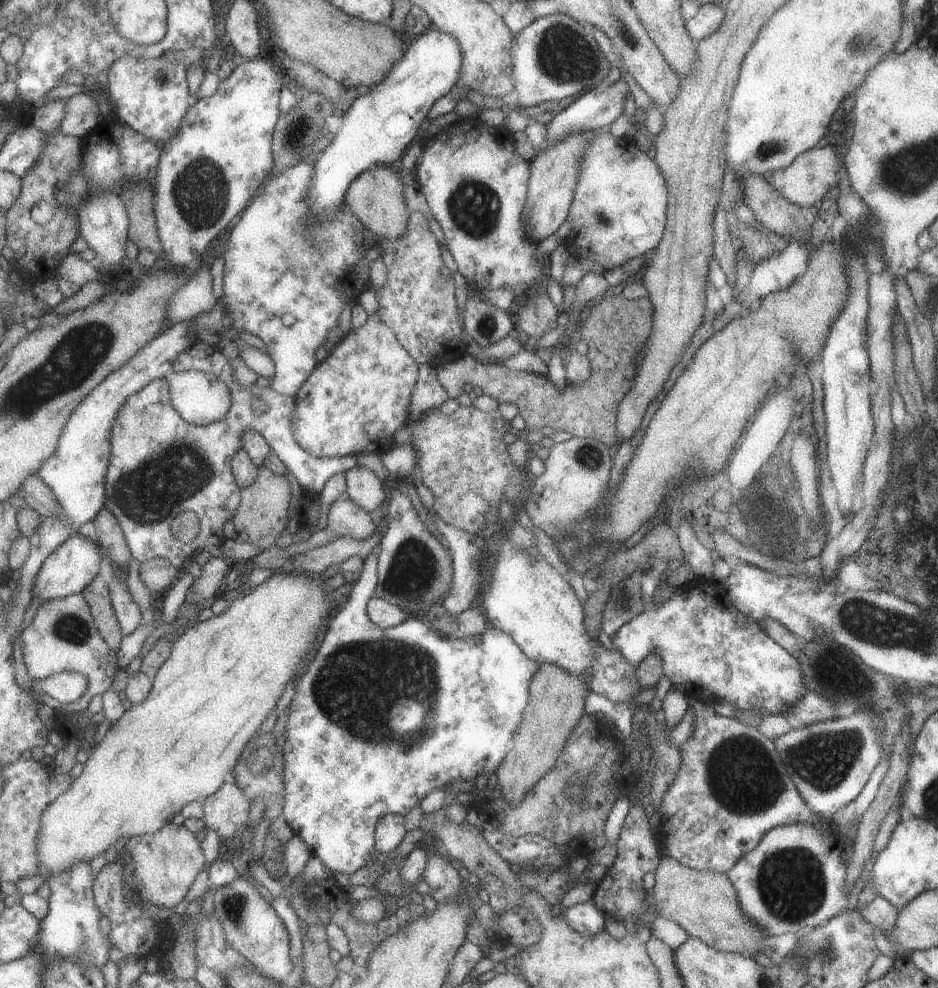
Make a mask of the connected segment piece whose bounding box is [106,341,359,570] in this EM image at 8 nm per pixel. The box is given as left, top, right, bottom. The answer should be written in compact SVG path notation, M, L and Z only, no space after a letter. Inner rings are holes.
M201 341L183 351L175 361L174 371L182 373L191 369L216 374L229 385L233 403L222 421L207 426L187 422L175 408L172 386L168 378L163 377L131 396L114 422L106 506L116 514L132 556L141 564L157 557L167 557L183 570L191 552L225 544L225 524L235 518L241 506L241 487L236 481L232 462L238 450L244 447L243 435L247 431L262 434L293 473L296 482L311 492L322 493L334 474L346 473L359 465L358 455L316 457L299 444L295 436L296 397L293 395L278 393L269 386L269 392L273 394L270 409L264 415L258 415L252 407L257 390L239 384L232 362L217 344ZM185 511L196 512L202 526L200 535L190 543L181 542L173 532L174 520Z

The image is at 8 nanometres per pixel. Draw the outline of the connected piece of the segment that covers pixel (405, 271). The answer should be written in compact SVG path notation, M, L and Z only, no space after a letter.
M418 211L410 214L408 233L398 239L378 238L376 244L381 250L381 259L388 266L390 280L387 286L377 291L377 302L366 305L368 313L377 310L380 317L395 331L397 338L406 347L408 353L421 364L431 363L431 366L440 367L444 363L453 362L468 354L467 344L463 342L463 335L468 332L467 326L461 326L461 314L457 308L455 298L455 282L451 271L443 260L443 248L435 234L429 228L429 220Z

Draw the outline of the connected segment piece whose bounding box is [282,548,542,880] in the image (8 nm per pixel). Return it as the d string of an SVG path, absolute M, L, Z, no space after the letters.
M377 548L367 555L360 579L355 582L349 600L341 603L330 618L322 645L296 686L282 740L286 782L285 816L291 828L309 845L314 856L319 857L328 866L331 874L336 875L340 880L371 862L372 854L376 849L376 826L386 814L407 816L411 810L421 806L421 802L435 790L452 794L453 791L450 791L449 786L457 780L474 782L479 776L485 780L490 774L496 774L507 752L515 748L513 738L521 728L526 713L525 708L530 701L530 686L542 665L539 661L529 658L509 633L495 628L487 630L479 638L456 639L437 634L433 627L427 626L426 620L422 619L410 618L388 629L379 626L371 620L368 613L368 602L374 596L378 585L379 565L380 553Z

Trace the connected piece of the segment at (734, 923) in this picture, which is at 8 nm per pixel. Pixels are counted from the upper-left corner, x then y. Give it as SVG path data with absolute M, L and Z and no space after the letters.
M665 855L660 857L653 874L652 898L656 914L661 918L676 922L690 937L699 939L716 951L737 953L744 957L756 952L771 956L772 951L765 947L759 948L759 941L767 936L743 916L725 873L690 869Z

